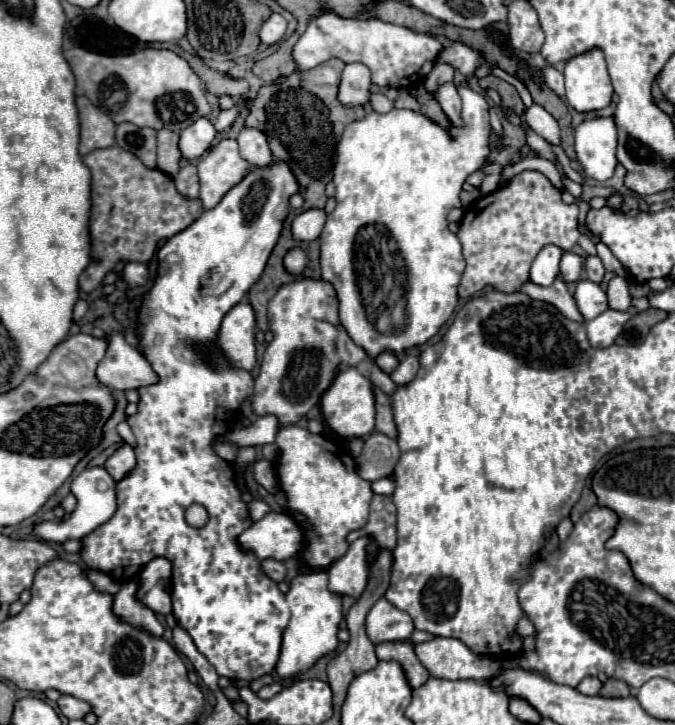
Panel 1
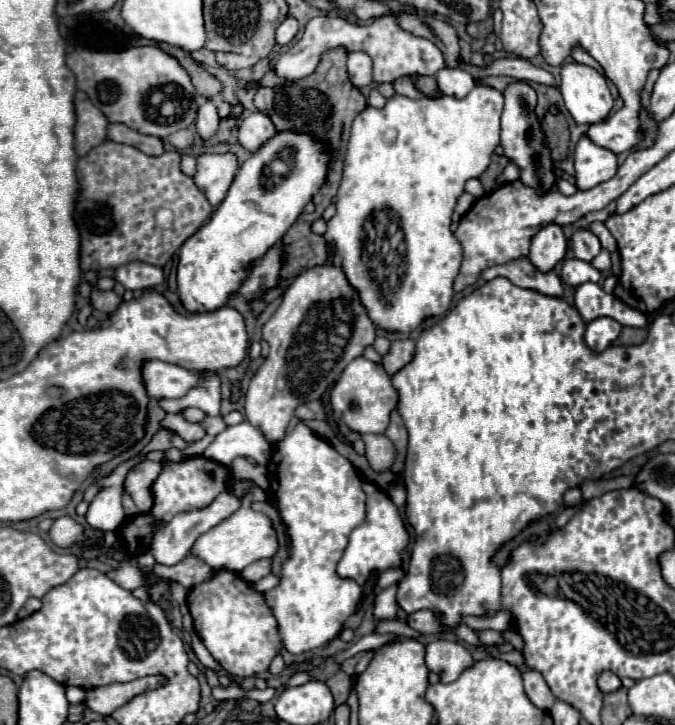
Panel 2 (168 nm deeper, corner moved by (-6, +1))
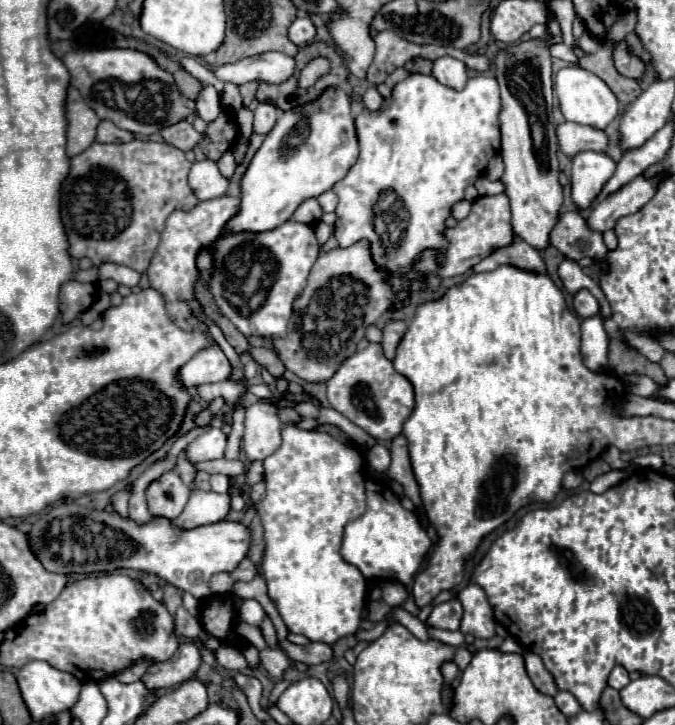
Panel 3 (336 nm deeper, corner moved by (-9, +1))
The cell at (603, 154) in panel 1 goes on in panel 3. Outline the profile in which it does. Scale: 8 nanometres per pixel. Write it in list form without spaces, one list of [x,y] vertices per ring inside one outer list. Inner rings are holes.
[[[585,150],[573,158],[571,196],[579,210],[591,206],[601,186],[613,176],[615,162],[609,154]]]

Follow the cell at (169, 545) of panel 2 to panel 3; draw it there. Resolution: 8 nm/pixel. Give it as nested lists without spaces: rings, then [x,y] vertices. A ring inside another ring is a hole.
[[[193,490],[185,510],[173,518],[173,526],[179,530],[193,530],[199,526],[221,522],[229,514],[229,494]]]

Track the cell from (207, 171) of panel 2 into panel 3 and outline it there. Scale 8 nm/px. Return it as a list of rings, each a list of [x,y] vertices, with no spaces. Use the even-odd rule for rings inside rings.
[[[205,158],[201,162],[193,162],[193,168],[189,172],[189,186],[199,200],[213,200],[227,192],[229,180],[219,172],[213,160]]]

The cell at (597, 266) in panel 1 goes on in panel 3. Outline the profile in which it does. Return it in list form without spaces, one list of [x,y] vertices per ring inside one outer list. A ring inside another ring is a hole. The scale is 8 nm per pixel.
[[[567,212],[559,216],[559,222],[551,232],[551,246],[555,246],[571,260],[589,256],[595,262],[600,262],[603,270],[608,269],[603,234],[591,230],[579,212]]]

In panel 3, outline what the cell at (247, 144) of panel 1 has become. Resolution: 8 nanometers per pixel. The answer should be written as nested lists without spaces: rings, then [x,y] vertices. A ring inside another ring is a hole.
[[[257,104],[255,120],[253,120],[253,132],[255,134],[269,134],[271,128],[275,126],[279,114],[281,112],[273,104]]]

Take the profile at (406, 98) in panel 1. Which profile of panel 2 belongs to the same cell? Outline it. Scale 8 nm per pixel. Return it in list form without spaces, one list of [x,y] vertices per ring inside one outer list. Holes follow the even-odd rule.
[[[402,76],[400,80],[394,80],[392,86],[394,86],[394,90],[396,90],[398,94],[402,94],[402,96],[408,96],[408,98],[420,98],[420,90],[416,90],[414,82],[412,82],[408,76]]]

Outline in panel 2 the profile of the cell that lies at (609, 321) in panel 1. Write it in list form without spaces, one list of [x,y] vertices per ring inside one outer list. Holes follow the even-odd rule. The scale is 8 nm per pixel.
[[[596,318],[590,324],[586,324],[584,342],[594,352],[604,352],[620,334],[622,326],[612,318]]]

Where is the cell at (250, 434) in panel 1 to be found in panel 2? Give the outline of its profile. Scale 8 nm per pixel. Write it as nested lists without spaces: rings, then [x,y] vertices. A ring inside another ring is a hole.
[[[246,420],[216,434],[214,442],[204,450],[204,458],[222,462],[224,466],[228,466],[236,456],[252,458],[260,466],[266,466],[270,460],[270,444],[264,434]]]

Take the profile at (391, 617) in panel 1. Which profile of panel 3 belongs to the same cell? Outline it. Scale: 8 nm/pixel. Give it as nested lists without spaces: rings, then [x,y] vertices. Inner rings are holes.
[[[459,600],[443,602],[431,610],[425,624],[431,628],[441,628],[441,630],[459,630],[461,614],[463,614],[463,610],[461,610]]]

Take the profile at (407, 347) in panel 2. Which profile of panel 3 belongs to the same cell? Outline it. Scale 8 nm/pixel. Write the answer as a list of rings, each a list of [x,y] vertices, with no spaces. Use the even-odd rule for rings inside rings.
[[[401,320],[401,322],[391,322],[391,324],[385,326],[381,346],[383,346],[383,352],[385,352],[385,356],[387,356],[389,360],[395,358],[397,346],[401,344],[405,332],[407,332],[407,322],[403,322],[403,320]]]

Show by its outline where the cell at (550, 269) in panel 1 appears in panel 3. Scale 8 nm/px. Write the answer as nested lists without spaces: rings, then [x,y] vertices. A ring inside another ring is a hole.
[[[551,24],[547,28],[547,42],[541,40],[529,40],[519,42],[513,46],[507,46],[499,52],[495,64],[495,76],[501,86],[501,156],[505,162],[505,194],[511,200],[511,212],[513,212],[513,228],[515,234],[521,236],[527,244],[531,244],[535,250],[545,250],[551,246],[549,236],[559,220],[559,208],[563,204],[563,188],[559,184],[559,160],[557,160],[557,136],[553,126],[553,96],[551,96],[551,54],[549,44],[561,42],[561,28],[559,24]]]

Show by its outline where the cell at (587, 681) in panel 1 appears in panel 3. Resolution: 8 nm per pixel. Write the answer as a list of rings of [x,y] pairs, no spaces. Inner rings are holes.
[[[615,666],[615,668],[611,670],[611,674],[609,674],[609,686],[615,688],[615,690],[621,690],[621,688],[625,688],[627,684],[629,684],[629,674],[627,674],[627,670],[625,670],[623,666]]]

